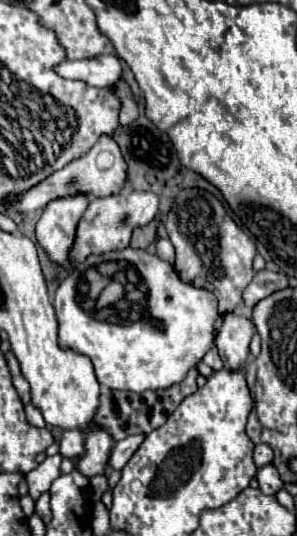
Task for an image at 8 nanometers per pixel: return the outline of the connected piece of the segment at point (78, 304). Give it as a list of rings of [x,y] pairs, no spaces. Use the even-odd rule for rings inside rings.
[[[125,249],[121,253],[113,253],[109,257],[113,271],[109,267],[107,277],[119,281],[125,287],[123,301],[115,303],[113,309],[97,309],[97,301],[83,299],[81,295],[81,277],[67,275],[65,281],[59,285],[53,307],[59,321],[59,343],[61,347],[71,347],[75,353],[87,355],[93,361],[95,375],[101,385],[109,389],[123,389],[123,391],[157,391],[169,389],[175,383],[181,383],[189,369],[195,367],[205,353],[213,347],[215,341],[215,321],[219,317],[217,299],[213,293],[205,289],[195,289],[183,283],[173,265],[151,255],[143,249]]]

